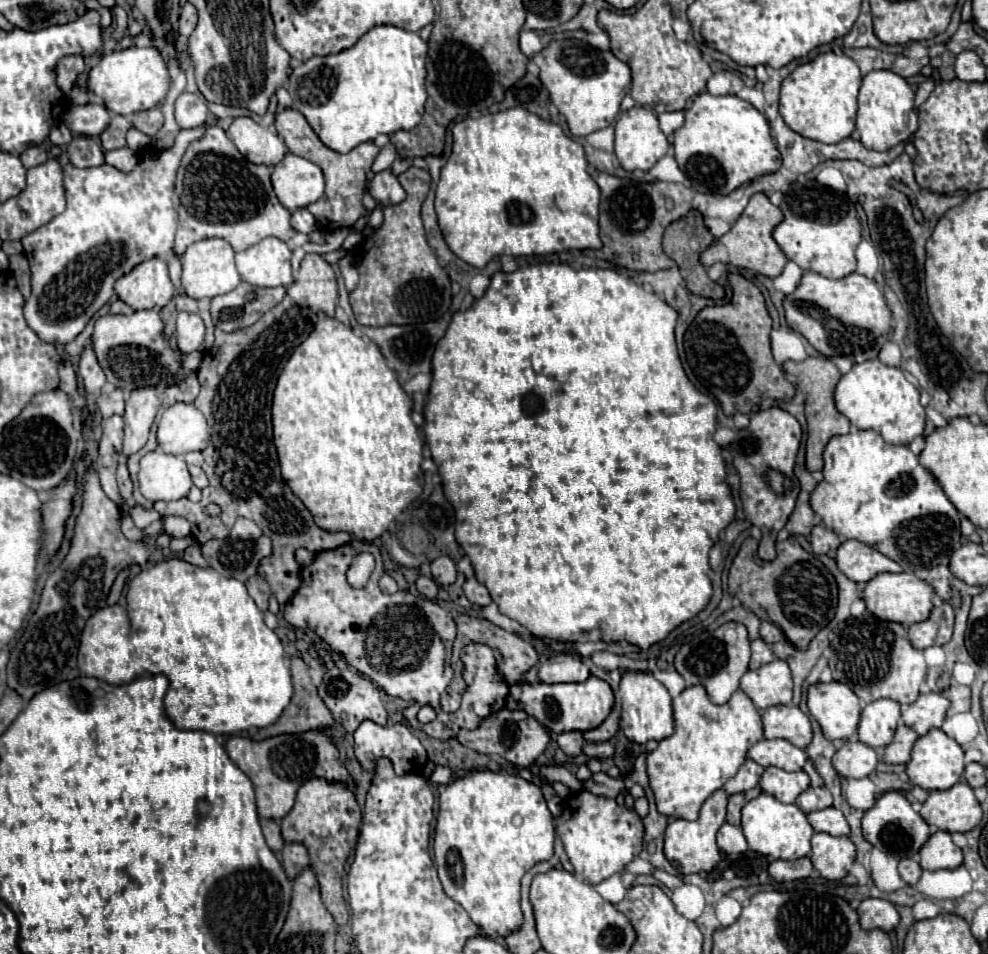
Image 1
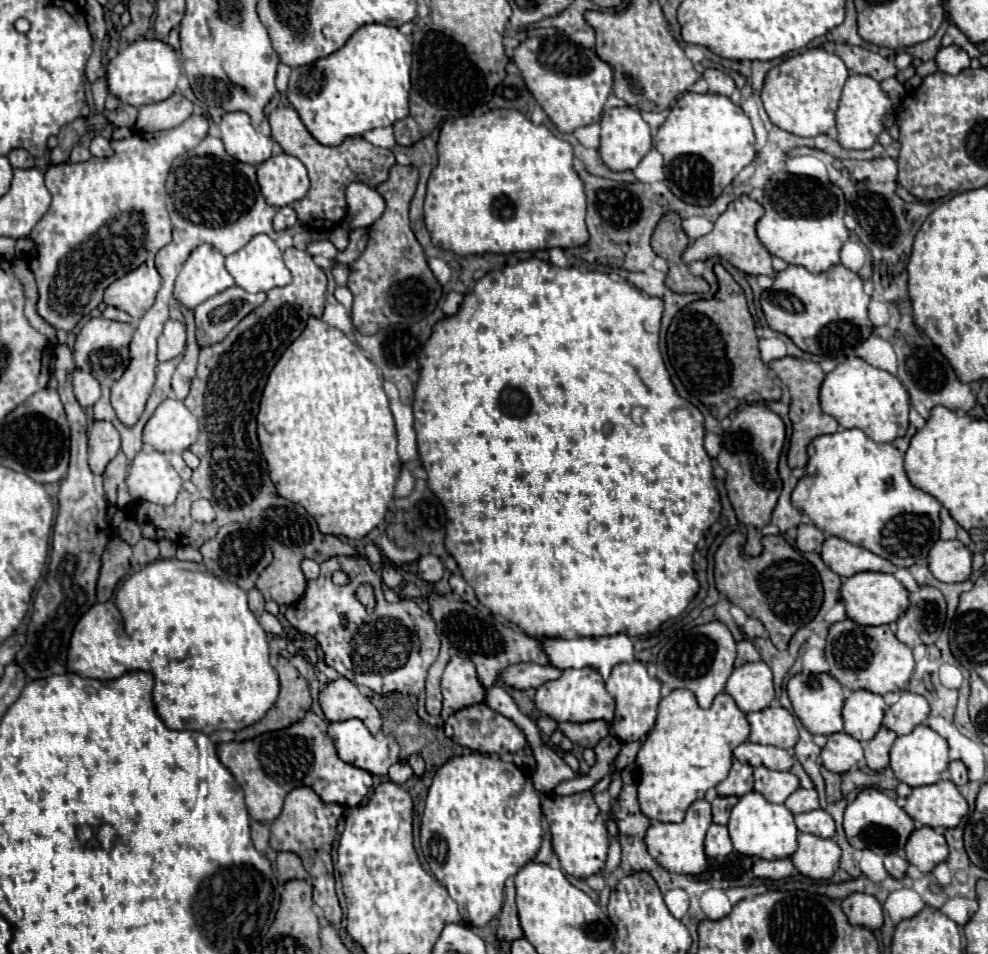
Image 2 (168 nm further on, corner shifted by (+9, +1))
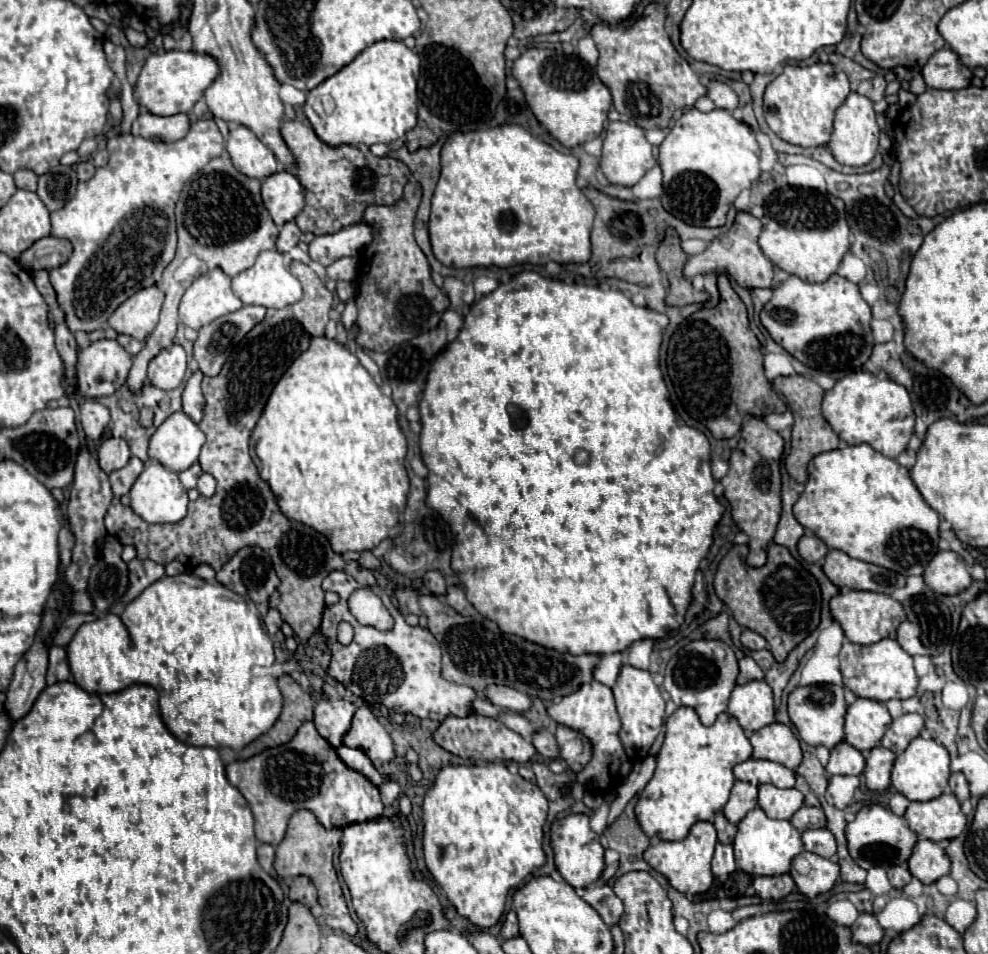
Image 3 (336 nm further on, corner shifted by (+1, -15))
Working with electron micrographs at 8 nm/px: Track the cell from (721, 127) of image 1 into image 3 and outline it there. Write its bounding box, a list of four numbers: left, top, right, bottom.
[657,108,761,226]

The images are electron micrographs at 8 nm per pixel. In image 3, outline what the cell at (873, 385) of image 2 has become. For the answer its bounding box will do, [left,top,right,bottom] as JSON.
[823,372,915,458]

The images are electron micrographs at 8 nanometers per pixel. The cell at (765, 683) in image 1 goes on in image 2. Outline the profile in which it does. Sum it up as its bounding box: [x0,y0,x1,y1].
[727,660,775,714]

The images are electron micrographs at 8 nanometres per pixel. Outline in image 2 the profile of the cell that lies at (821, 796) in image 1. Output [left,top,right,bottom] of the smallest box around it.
[785,788,819,814]

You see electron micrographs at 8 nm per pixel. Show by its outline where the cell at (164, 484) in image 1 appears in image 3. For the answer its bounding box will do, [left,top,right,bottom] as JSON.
[131,462,187,524]

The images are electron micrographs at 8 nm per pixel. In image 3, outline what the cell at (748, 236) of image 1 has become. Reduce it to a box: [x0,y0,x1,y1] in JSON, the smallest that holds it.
[683,212,773,288]

